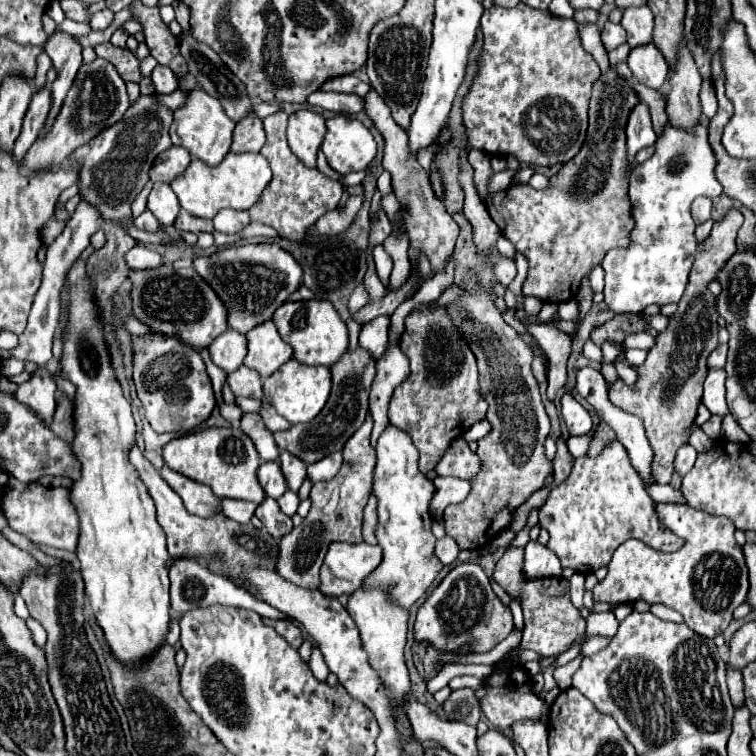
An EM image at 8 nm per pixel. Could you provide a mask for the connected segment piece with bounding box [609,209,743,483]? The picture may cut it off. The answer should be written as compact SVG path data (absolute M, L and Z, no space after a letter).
M731 209L723 219L713 223L711 235L699 245L687 289L679 301L677 311L669 317L669 325L655 337L655 345L647 351L645 363L635 367L637 383L627 385L621 377L609 389L609 399L623 411L637 415L645 423L645 433L653 449L651 475L657 483L669 483L673 473L673 459L681 445L687 443L687 431L695 421L697 407L703 395L703 381L707 377L707 355L717 347L717 305L709 293L707 283L715 279L715 273L733 255L737 231L743 223L743 215Z

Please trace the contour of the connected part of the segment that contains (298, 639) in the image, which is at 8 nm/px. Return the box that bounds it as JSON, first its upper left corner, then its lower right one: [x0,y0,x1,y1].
[263,619,303,649]

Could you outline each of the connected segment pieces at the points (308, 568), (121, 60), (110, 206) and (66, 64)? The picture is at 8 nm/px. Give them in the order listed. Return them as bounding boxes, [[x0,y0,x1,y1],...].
[[277,415,375,589],[95,43,141,83],[69,95,171,219],[45,31,81,127]]

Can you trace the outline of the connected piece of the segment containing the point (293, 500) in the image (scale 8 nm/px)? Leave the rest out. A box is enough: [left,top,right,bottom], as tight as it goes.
[277,491,301,517]

